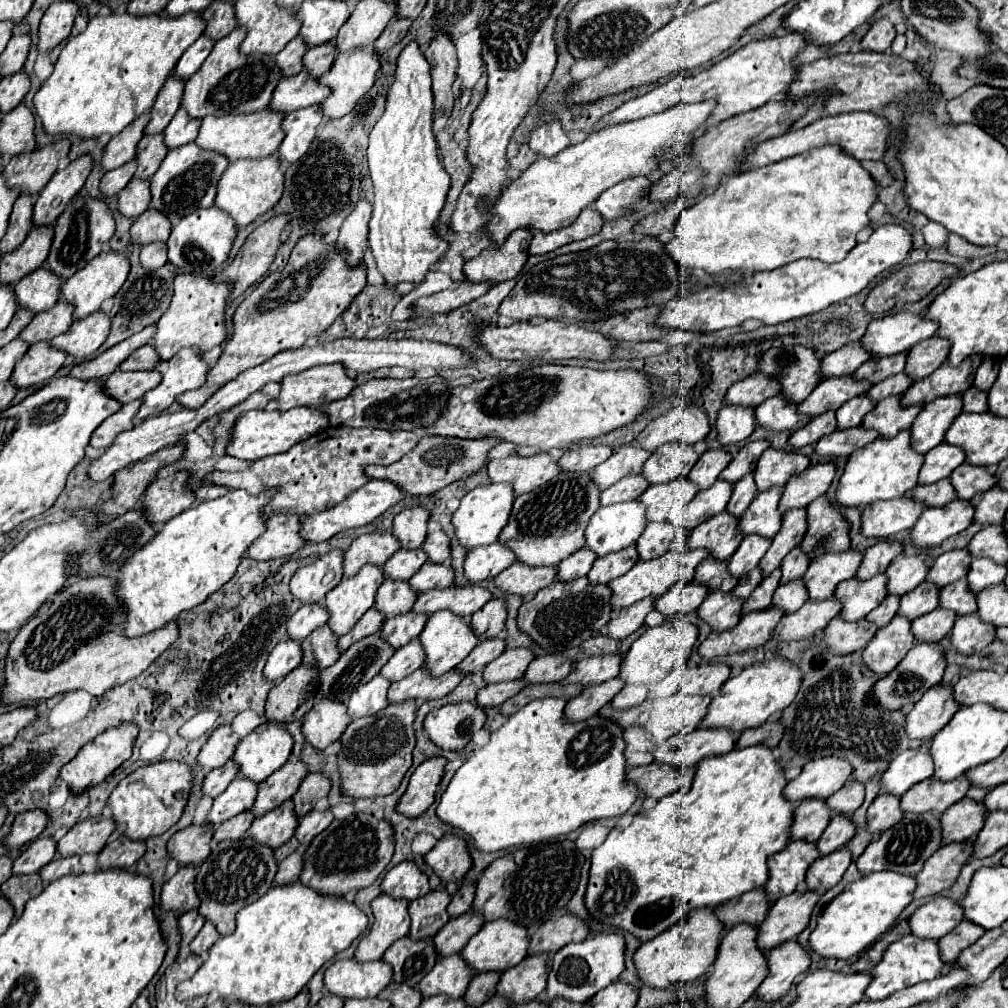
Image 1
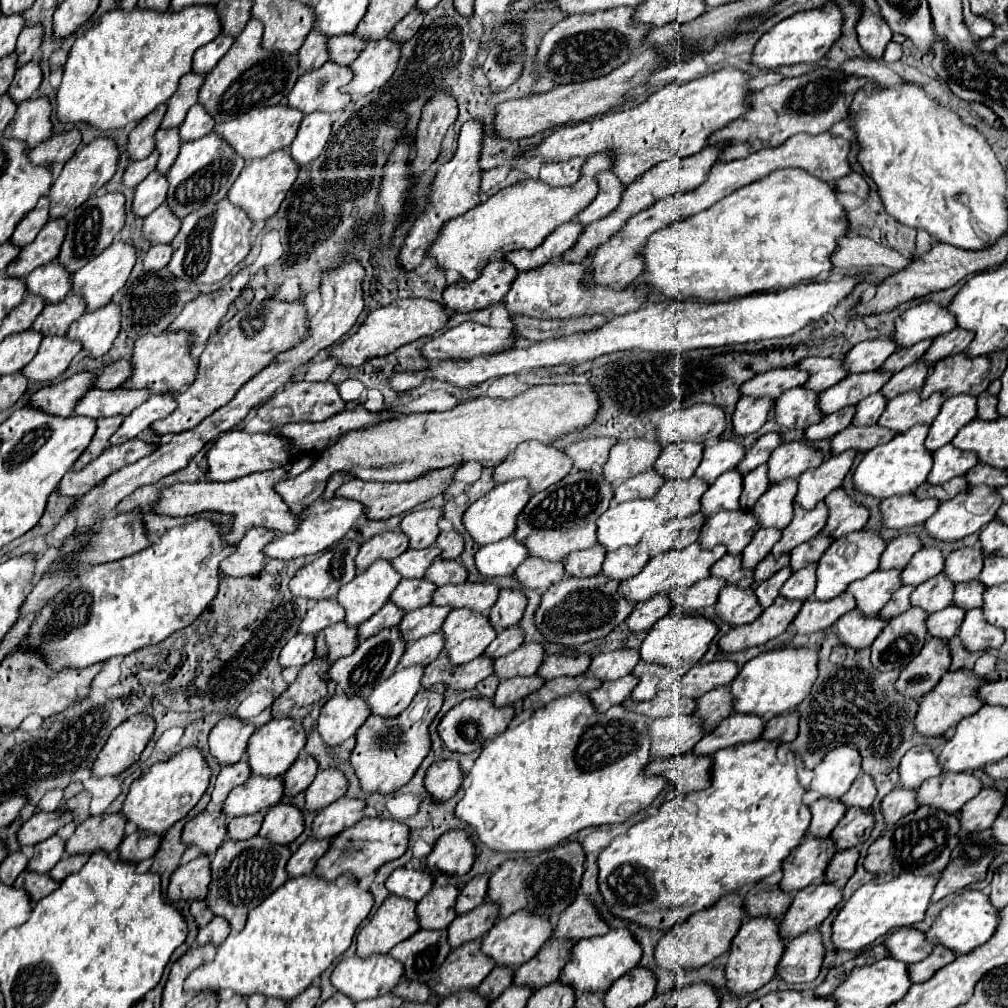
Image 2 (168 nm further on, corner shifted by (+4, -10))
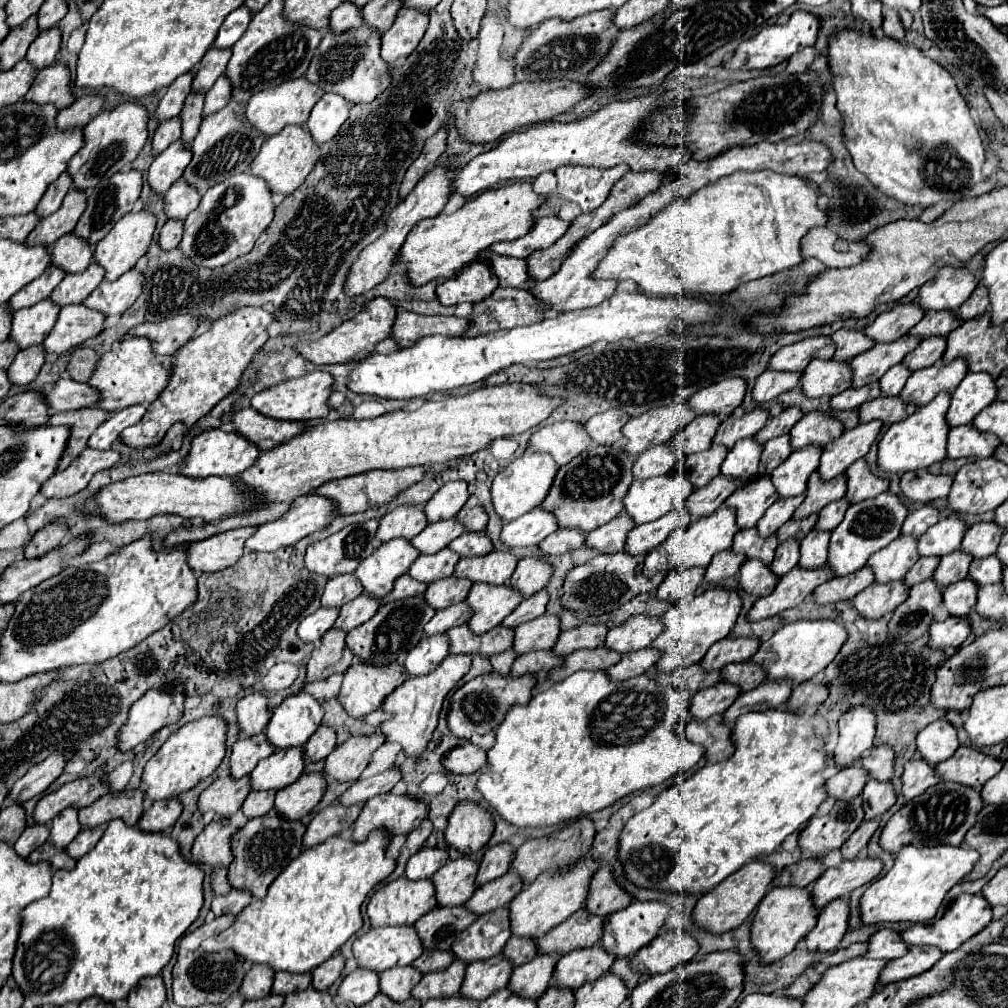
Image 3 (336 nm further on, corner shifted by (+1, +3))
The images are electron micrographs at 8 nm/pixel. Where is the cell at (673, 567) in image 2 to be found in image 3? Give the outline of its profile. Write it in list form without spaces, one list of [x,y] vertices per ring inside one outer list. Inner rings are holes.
[[[719,507],[713,515],[701,517],[693,521],[685,531],[673,531],[659,547],[655,547],[643,565],[645,575],[655,575],[659,571],[671,571],[671,569],[689,569],[689,567],[707,567],[715,553],[731,549],[733,537],[739,531],[739,525],[735,521],[735,511],[731,507]]]

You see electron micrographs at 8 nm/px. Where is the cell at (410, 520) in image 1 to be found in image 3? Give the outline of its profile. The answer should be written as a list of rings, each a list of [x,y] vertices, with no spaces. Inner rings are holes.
[[[451,481],[443,485],[425,507],[427,521],[437,523],[439,519],[455,517],[467,499],[469,499],[467,481]]]

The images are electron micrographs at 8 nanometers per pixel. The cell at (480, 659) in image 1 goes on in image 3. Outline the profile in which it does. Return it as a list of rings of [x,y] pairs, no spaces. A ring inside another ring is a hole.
[[[541,589],[539,593],[523,599],[523,603],[515,609],[515,613],[511,613],[503,621],[503,625],[515,629],[519,623],[525,623],[525,621],[531,621],[531,619],[543,615],[545,607],[547,607],[547,601],[549,601],[549,593],[547,593],[547,589]]]

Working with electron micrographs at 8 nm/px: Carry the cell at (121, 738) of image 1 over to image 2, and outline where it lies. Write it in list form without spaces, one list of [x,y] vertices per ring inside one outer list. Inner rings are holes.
[[[136,714],[112,730],[112,736],[92,764],[92,776],[116,776],[132,766],[154,732],[154,720],[146,714]]]

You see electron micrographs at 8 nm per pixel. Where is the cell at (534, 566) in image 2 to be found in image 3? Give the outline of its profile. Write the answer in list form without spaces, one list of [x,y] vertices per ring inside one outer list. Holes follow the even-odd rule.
[[[557,529],[543,543],[539,543],[545,555],[563,555],[585,543],[585,533],[581,529]]]

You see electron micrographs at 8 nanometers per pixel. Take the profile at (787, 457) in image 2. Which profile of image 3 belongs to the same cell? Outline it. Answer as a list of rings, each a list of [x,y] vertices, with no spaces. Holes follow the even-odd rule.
[[[811,411],[803,415],[803,419],[791,429],[791,445],[793,451],[807,447],[807,445],[827,445],[843,433],[843,423],[829,413]]]

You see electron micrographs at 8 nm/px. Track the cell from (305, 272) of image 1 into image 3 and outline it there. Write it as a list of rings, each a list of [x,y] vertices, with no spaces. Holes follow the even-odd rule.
[[[241,307],[213,321],[205,333],[191,337],[173,353],[167,387],[151,405],[147,405],[147,413],[139,423],[121,431],[119,441],[129,445],[131,449],[147,449],[157,445],[165,437],[169,427],[179,421],[191,429],[221,399],[237,389],[245,367],[267,341],[267,327],[271,321],[273,315],[261,307]]]

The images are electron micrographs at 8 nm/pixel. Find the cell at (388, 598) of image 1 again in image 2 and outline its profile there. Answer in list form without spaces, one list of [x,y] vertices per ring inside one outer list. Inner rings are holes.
[[[400,580],[400,584],[390,594],[390,602],[394,602],[400,610],[412,612],[422,606],[428,606],[428,600],[432,598],[432,592],[436,590],[434,584],[428,584],[426,580]]]

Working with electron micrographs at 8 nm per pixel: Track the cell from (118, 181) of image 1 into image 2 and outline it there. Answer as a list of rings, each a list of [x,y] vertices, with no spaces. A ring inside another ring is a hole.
[[[152,152],[146,160],[130,164],[122,176],[122,184],[126,188],[136,188],[154,168],[156,168],[156,152]]]

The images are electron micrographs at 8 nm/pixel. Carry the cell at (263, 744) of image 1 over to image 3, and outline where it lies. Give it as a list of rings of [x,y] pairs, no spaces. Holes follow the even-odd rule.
[[[301,691],[297,695],[287,697],[279,707],[273,709],[273,717],[265,733],[277,749],[303,747],[313,735],[313,731],[321,725],[323,715],[325,711],[321,703],[313,695]]]

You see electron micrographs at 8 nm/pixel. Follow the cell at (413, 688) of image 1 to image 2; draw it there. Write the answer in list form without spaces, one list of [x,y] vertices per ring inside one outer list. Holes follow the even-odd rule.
[[[438,656],[432,664],[424,668],[424,676],[420,680],[420,690],[428,690],[436,684],[442,684],[448,692],[472,690],[478,682],[492,674],[492,660],[476,658],[464,666],[452,666],[444,656]]]

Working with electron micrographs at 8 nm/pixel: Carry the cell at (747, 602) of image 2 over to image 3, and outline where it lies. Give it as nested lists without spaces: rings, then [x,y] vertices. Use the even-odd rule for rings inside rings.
[[[747,559],[739,569],[739,589],[757,597],[769,595],[777,583],[779,577],[773,575],[773,571],[759,559]]]

